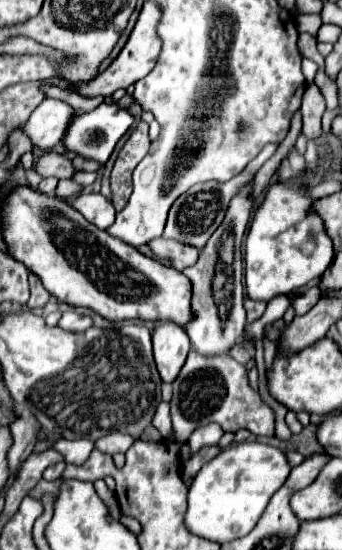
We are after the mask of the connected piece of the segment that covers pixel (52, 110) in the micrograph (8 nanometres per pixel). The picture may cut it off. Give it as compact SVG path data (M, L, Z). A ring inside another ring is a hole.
M46 98L28 118L22 132L30 138L34 148L42 152L52 150L64 136L68 118L72 118L74 108L58 98Z

